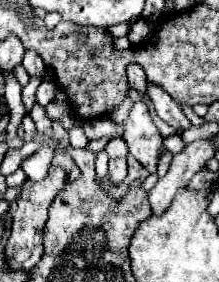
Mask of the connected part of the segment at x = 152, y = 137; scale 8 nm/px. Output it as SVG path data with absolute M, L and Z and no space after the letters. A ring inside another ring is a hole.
M142 101L132 105L132 111L124 121L124 141L128 143L130 155L134 155L144 169L148 169L150 173L156 173L162 135L152 123L148 107Z

